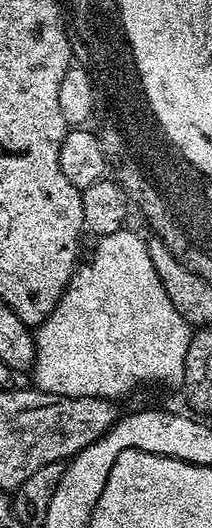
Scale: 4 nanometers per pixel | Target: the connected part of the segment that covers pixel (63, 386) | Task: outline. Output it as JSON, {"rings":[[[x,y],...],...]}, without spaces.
{"rings":[[[126,227],[100,238],[99,244],[101,245],[94,251],[93,258],[85,266],[82,264],[74,272],[73,277],[69,280],[69,285],[65,289],[65,293],[59,299],[59,303],[54,307],[51,315],[47,315],[44,323],[36,326],[32,334],[34,363],[31,376],[33,376],[32,384],[43,392],[63,395],[64,397],[98,397],[99,399],[107,399],[117,403],[120,402],[120,397],[127,396],[132,389],[137,389],[140,385],[147,384],[148,381],[175,381],[175,383],[181,381],[183,362],[187,360],[187,347],[189,346],[191,327],[183,319],[183,315],[179,315],[179,311],[173,309],[173,304],[167,295],[167,291],[163,291],[163,283],[151,263],[151,255],[149,254],[146,238],[143,239],[139,234],[132,233],[131,229]]]}

